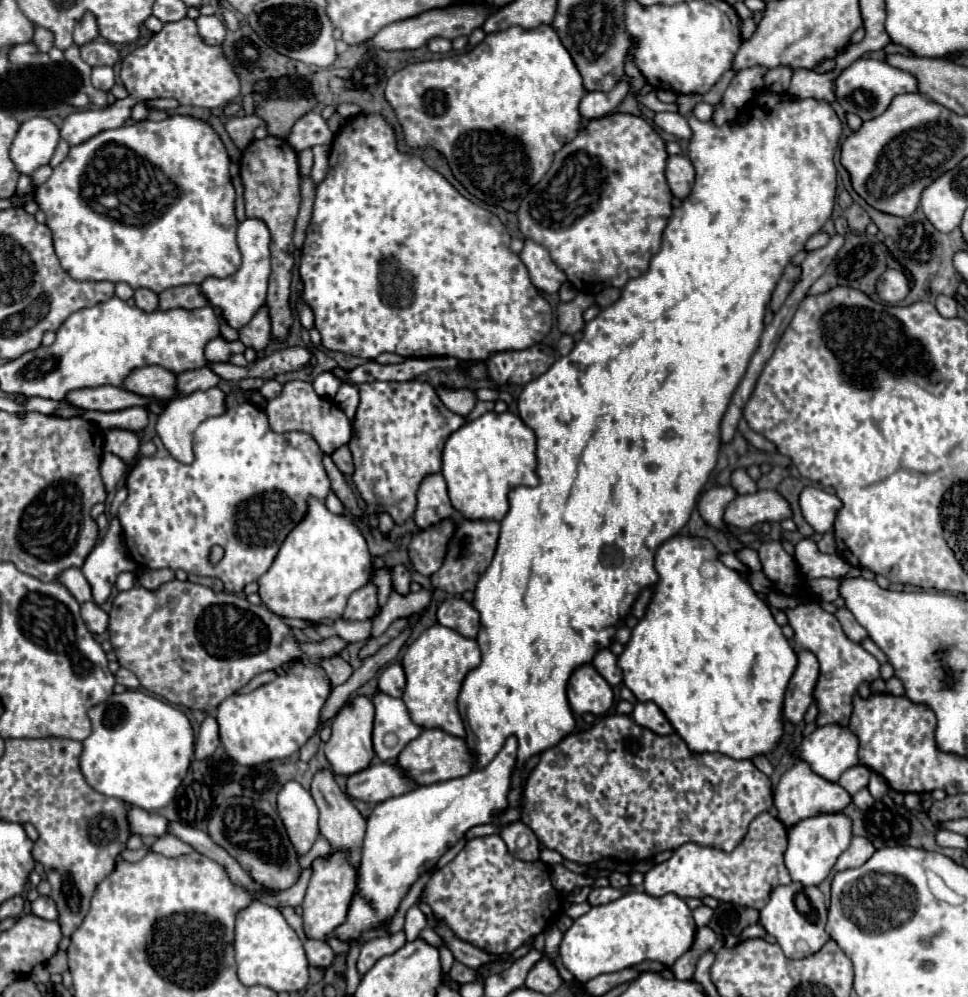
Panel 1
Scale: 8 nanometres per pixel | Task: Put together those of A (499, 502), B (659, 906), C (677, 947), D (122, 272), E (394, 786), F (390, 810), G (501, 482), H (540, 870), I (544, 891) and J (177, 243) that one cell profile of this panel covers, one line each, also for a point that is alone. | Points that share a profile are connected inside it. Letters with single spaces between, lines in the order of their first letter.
A G
B C
D J
E
F
H I

